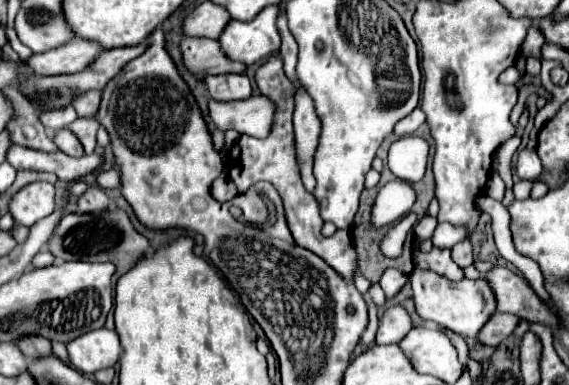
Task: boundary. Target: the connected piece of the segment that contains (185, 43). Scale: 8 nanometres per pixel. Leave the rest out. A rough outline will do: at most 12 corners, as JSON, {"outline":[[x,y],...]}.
{"outline":[[184,37],[186,69],[206,75],[244,73],[244,65],[224,57],[214,39]]}

